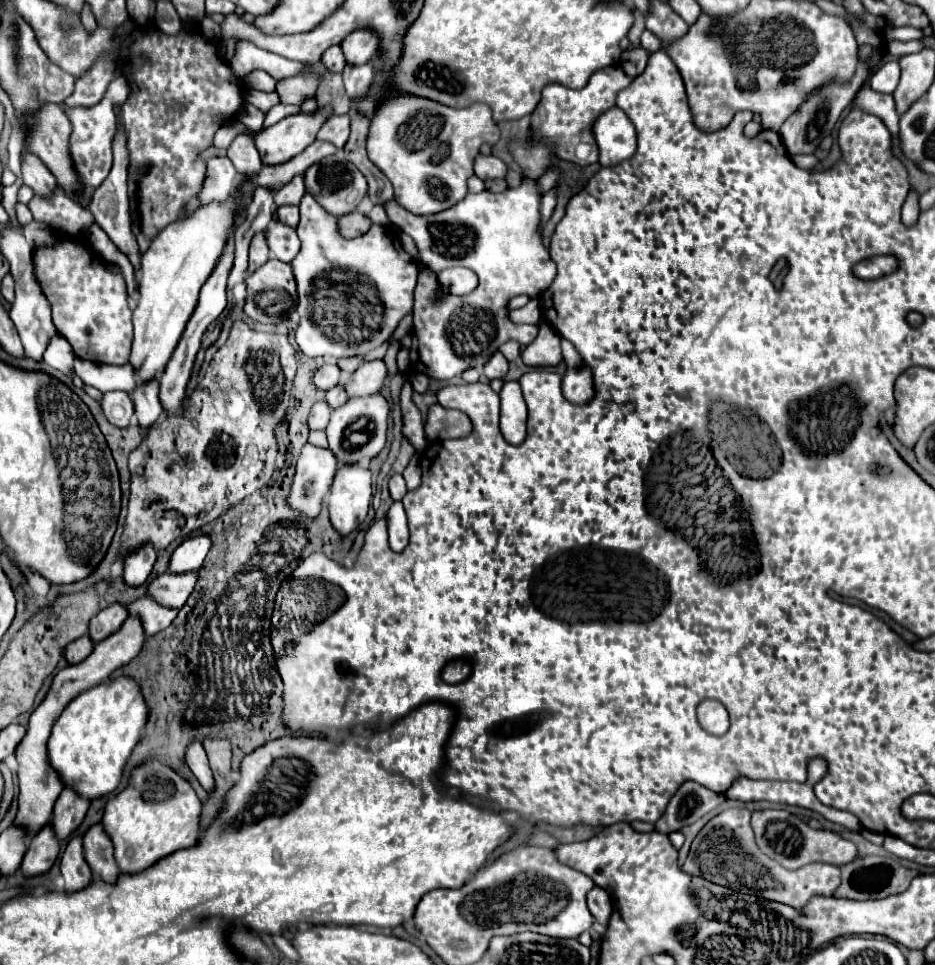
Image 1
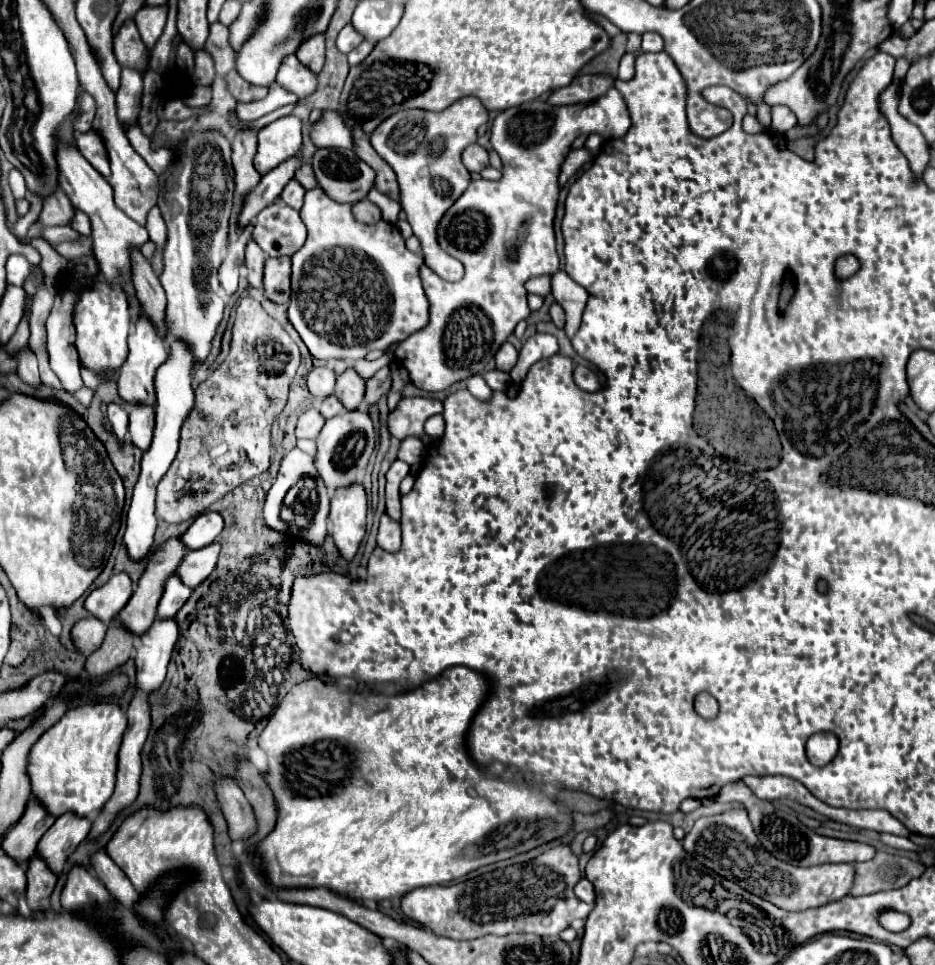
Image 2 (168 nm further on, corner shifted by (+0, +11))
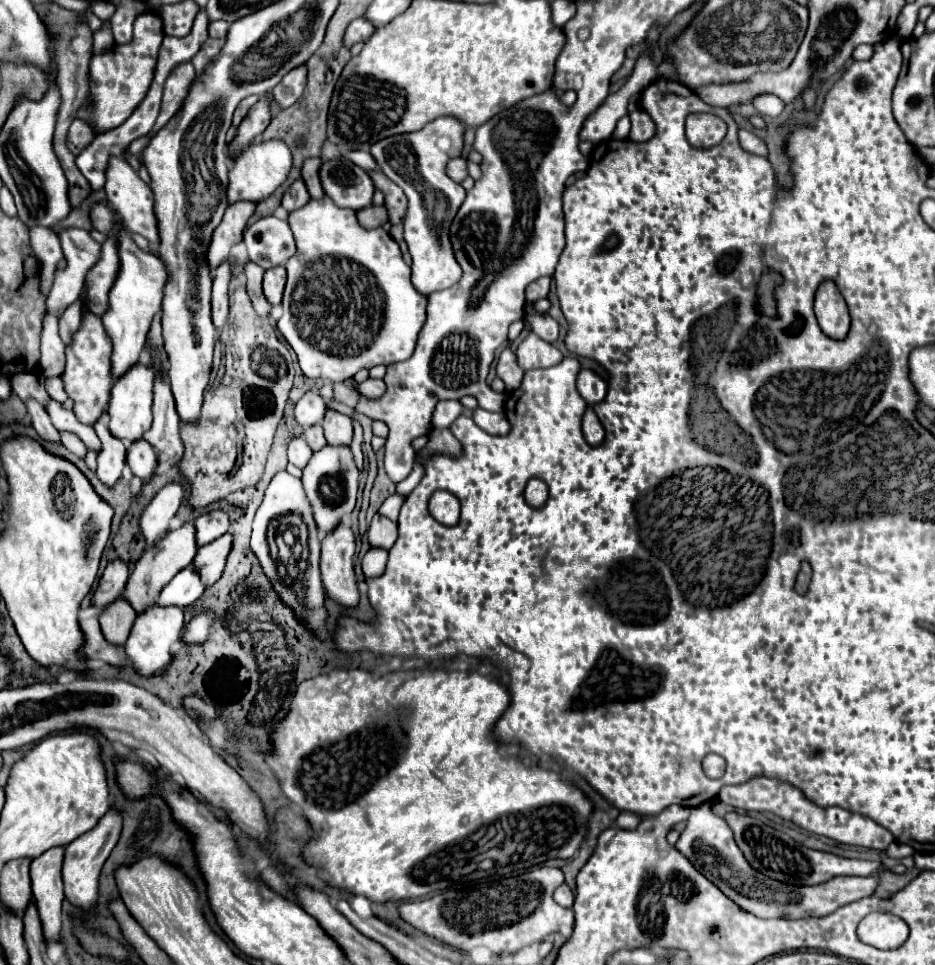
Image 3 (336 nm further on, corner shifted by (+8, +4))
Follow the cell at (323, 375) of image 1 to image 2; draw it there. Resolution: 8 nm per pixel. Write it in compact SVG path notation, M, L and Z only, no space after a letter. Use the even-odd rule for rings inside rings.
M316 367L308 375L308 391L312 393L314 399L322 401L334 393L334 381L336 375L328 367Z

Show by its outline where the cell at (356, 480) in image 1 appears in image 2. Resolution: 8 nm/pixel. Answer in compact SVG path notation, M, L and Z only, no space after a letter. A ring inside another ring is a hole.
M362 485L332 493L330 535L340 555L352 561L366 533L366 493Z

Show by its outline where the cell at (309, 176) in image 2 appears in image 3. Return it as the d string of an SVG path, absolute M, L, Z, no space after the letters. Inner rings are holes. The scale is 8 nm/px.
M308 158L302 166L302 180L310 192L312 198L322 198L324 190L320 186L320 178L318 178L318 168L320 168L320 158Z

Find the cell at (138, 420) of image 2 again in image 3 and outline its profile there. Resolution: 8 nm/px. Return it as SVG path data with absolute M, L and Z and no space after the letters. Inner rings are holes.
M144 438L136 440L136 444L130 444L130 448L128 448L128 460L126 462L128 462L132 474L138 476L144 482L154 476L156 466L158 466L156 454L152 452L152 446Z

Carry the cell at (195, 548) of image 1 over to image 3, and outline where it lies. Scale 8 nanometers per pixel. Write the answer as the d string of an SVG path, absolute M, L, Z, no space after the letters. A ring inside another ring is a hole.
M214 510L196 518L194 526L196 526L196 544L206 546L214 542L220 534L228 532L228 516L222 510Z

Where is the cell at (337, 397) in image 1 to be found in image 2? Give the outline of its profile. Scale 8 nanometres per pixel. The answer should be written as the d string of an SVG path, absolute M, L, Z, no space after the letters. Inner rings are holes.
M328 397L326 401L322 401L322 403L318 405L318 411L320 411L320 415L322 415L324 419L330 419L332 415L342 413L344 409L340 409L340 403L336 401L336 397Z

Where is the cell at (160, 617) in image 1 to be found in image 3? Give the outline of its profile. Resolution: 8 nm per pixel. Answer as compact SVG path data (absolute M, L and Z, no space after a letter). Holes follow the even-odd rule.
M186 566L184 570L180 570L160 592L158 602L160 604L176 604L178 608L190 606L194 600L198 600L204 592L204 586L196 574L196 570L190 566Z

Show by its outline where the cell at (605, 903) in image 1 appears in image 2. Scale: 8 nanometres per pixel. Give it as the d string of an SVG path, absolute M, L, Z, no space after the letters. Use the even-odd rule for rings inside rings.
M580 879L580 881L576 883L576 887L574 887L574 893L576 893L576 897L578 897L580 901L584 901L584 903L588 903L588 905L594 903L594 887L592 887L592 883L590 883L588 879Z

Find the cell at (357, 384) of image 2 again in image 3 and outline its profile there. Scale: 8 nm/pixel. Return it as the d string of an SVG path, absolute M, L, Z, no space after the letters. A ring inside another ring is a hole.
M328 408L322 420L322 426L324 426L324 436L328 444L350 444L352 442L352 418L350 416Z

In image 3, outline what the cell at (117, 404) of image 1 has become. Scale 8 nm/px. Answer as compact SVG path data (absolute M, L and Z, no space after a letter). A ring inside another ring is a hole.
M102 422L94 424L94 430L102 442L102 448L98 452L98 478L112 486L120 476L122 476L122 468L124 468L124 460L126 460L126 446L122 440L116 440L110 432L108 426Z

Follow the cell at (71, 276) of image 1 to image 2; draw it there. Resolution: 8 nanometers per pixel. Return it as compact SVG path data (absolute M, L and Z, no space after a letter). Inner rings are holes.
M100 277L94 281L92 289L84 289L78 293L76 309L74 309L74 325L76 325L76 351L80 357L80 365L102 375L108 371L118 371L128 355L128 329L130 329L130 309L128 299L120 289L112 285L104 285Z

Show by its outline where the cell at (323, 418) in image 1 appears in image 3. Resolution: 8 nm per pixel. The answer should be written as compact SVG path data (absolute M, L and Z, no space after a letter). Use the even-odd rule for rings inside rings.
M294 436L288 444L288 460L298 466L298 468L304 468L308 464L312 456L312 448L308 446L306 438L304 436Z

